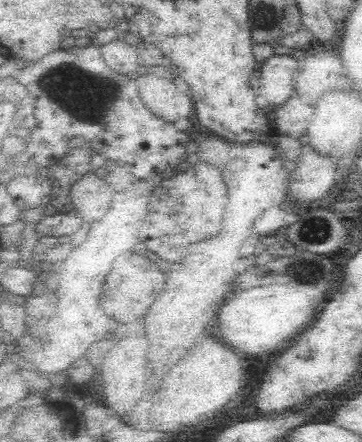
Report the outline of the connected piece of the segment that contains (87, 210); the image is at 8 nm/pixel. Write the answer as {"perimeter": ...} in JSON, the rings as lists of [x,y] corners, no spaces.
{"perimeter":[[[86,171],[76,182],[69,192],[71,202],[81,216],[99,218],[106,213],[106,196],[110,196],[110,188],[102,184],[102,180],[94,180],[94,172]]]}

